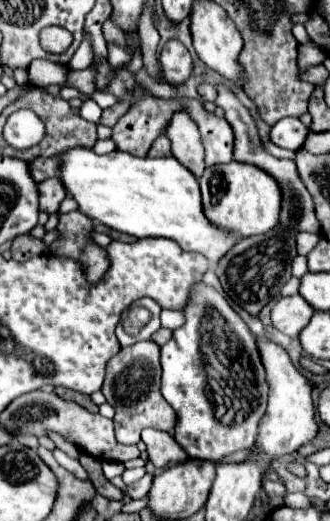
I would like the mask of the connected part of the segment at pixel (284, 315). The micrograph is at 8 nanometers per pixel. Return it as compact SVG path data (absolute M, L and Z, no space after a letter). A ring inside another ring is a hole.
M300 295L282 297L272 309L272 325L288 337L298 337L312 315L314 309Z

